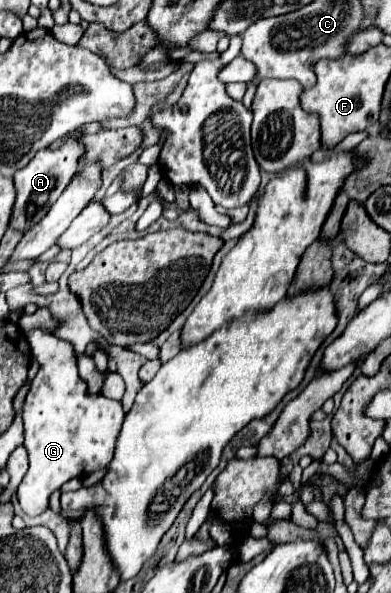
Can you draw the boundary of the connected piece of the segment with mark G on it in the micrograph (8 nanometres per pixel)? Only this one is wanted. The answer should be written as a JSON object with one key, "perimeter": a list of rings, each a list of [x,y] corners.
{"perimeter":[[[31,330],[25,336],[33,348],[39,372],[23,404],[29,470],[19,484],[17,498],[25,514],[39,516],[47,510],[49,496],[65,482],[107,468],[125,410],[119,400],[87,392],[87,384],[77,374],[77,354],[71,342],[45,330]]]}

